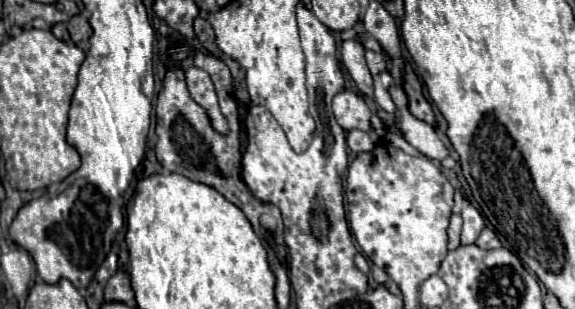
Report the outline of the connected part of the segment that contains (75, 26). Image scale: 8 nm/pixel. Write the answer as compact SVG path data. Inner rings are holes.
M74 16L74 18L68 22L68 30L70 30L70 34L72 34L72 38L74 38L76 42L86 40L86 38L90 38L90 34L92 34L90 24L88 24L82 16Z

